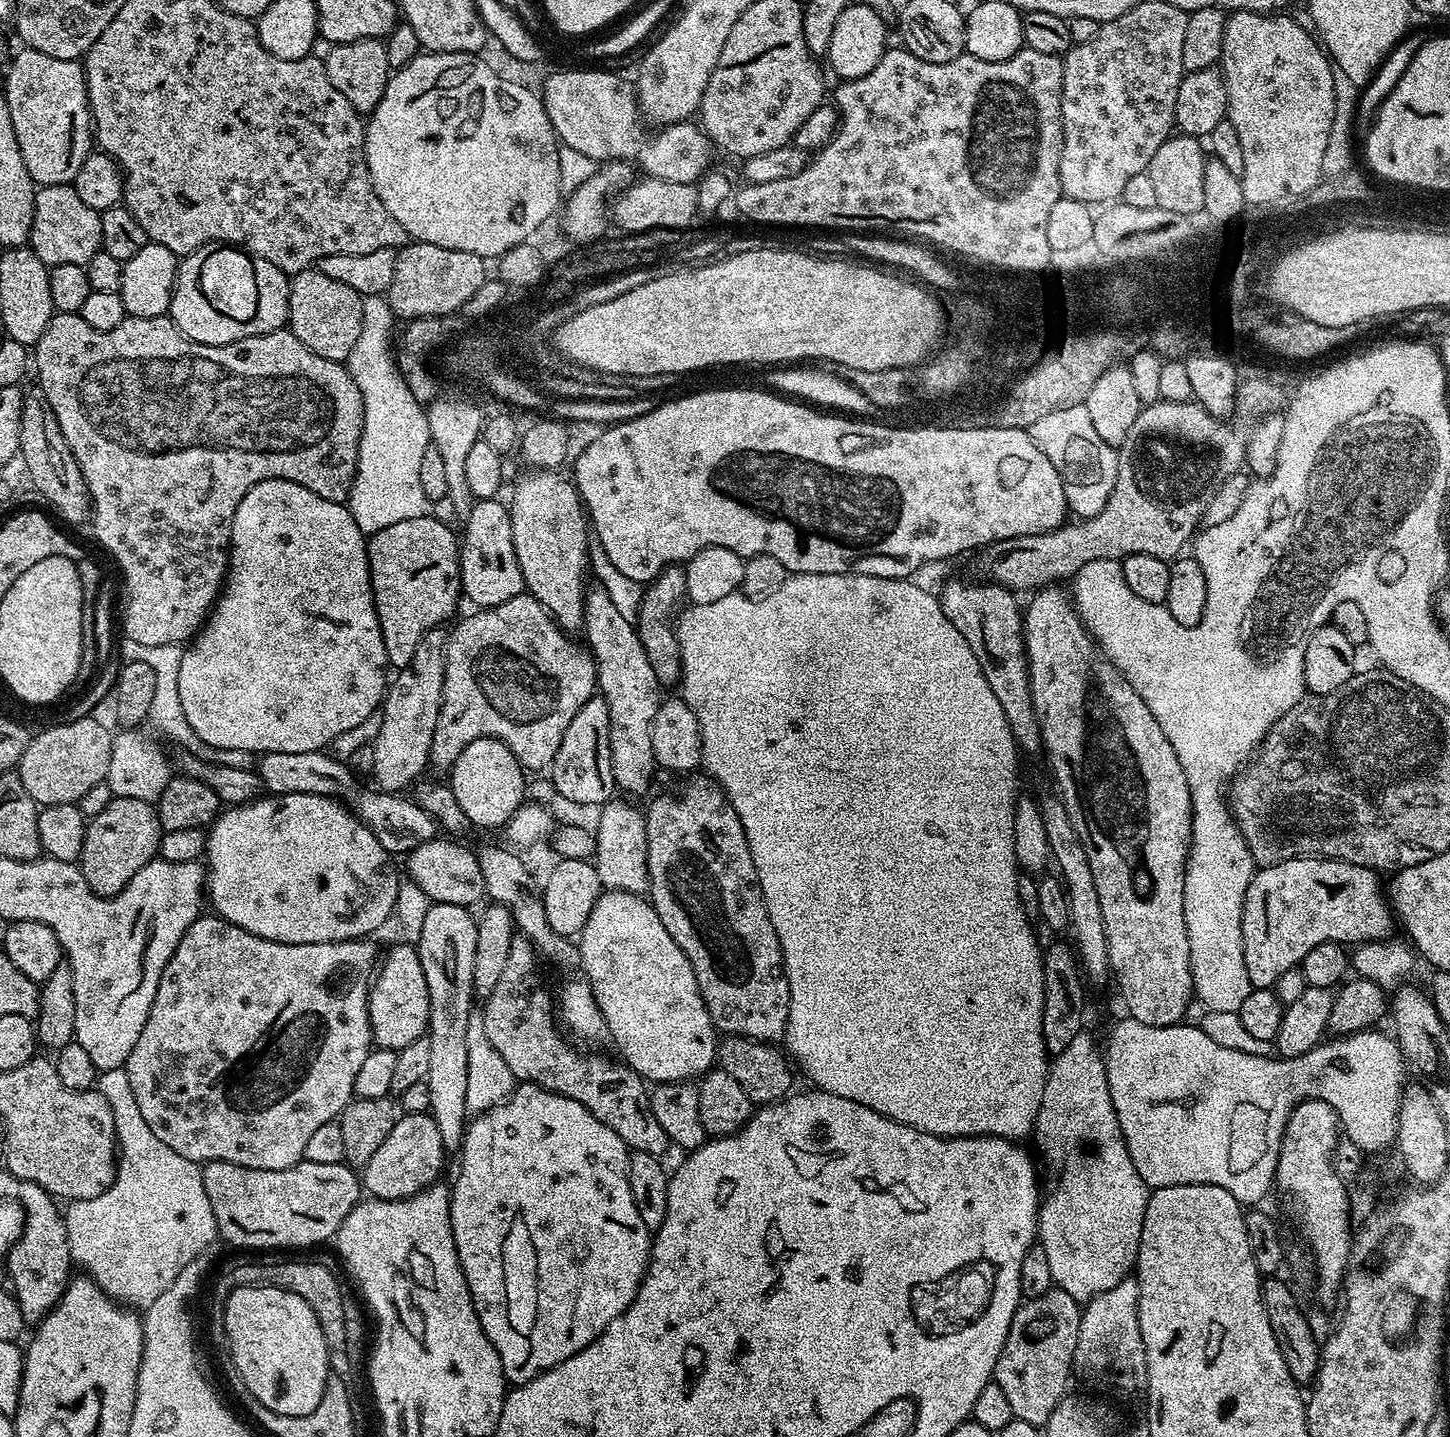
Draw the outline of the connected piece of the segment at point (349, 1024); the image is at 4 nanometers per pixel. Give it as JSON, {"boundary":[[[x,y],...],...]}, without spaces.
{"boundary":[[[201,914],[190,930],[182,934],[178,950],[174,950],[170,962],[166,962],[162,970],[146,1026],[142,1026],[142,1034],[138,1034],[138,1042],[134,1042],[134,1050],[130,1050],[126,1065],[130,1090],[134,1090],[134,1102],[138,1102],[142,1118],[146,1118],[146,1126],[150,1126],[154,1135],[162,1138],[170,1150],[182,1154],[187,1160],[225,1160],[255,1170],[284,1170],[304,1160],[306,1142],[310,1142],[314,1130],[336,1120],[354,1099],[354,1077],[366,1054],[370,1054],[374,1047],[372,1023],[368,1017],[368,994],[378,968],[378,956],[376,960],[376,948],[372,942],[361,938],[321,944],[283,944],[250,934],[215,914]]]}

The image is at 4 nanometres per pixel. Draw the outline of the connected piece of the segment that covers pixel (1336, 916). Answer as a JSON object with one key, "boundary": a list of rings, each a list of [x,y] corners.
{"boundary":[[[1299,856],[1293,860],[1283,860],[1277,864],[1269,864],[1253,871],[1252,881],[1244,895],[1244,909],[1242,910],[1242,950],[1244,951],[1244,965],[1246,974],[1250,978],[1253,988],[1272,988],[1278,982],[1281,974],[1286,974],[1286,970],[1299,966],[1304,961],[1306,954],[1314,950],[1314,946],[1322,946],[1322,942],[1335,940],[1338,944],[1345,946],[1355,946],[1370,940],[1387,940],[1393,935],[1392,924],[1394,925],[1394,913],[1386,899],[1385,889],[1380,888],[1380,880],[1377,869],[1363,868],[1357,864],[1351,864],[1345,860],[1325,860],[1319,856]]]}

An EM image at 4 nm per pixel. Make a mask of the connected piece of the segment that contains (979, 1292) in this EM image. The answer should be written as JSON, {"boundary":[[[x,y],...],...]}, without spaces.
{"boundary":[[[976,1256],[976,1260],[964,1260],[964,1264],[956,1264],[956,1268],[948,1268],[948,1272],[932,1276],[932,1280],[916,1280],[908,1284],[908,1320],[914,1321],[912,1328],[916,1328],[924,1340],[948,1340],[948,1336],[968,1332],[968,1328],[980,1324],[980,1320],[988,1316],[988,1308],[992,1308],[992,1299],[996,1296],[996,1279],[999,1276],[1000,1264],[996,1264],[996,1260]]]}

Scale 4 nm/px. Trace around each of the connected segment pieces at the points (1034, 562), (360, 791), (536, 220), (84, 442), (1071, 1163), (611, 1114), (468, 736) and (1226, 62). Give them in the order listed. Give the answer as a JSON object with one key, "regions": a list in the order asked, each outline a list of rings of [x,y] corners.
{"regions":[[[[1157,402],[1141,407],[1138,418],[1134,418],[1134,426],[1130,426],[1126,438],[1118,446],[1116,454],[1118,458],[1118,478],[1114,482],[1114,490],[1110,490],[1110,498],[1106,502],[1104,509],[1096,516],[1077,519],[1075,521],[1077,524],[1065,522],[1052,532],[1019,536],[1018,538],[1000,540],[997,544],[988,545],[987,548],[979,553],[980,564],[984,567],[985,574],[988,575],[985,577],[990,578],[991,583],[1001,584],[1003,588],[1011,588],[1017,594],[1023,594],[1023,592],[1028,594],[1033,590],[1046,588],[1055,585],[1057,582],[1064,582],[1060,580],[1066,579],[1065,581],[1067,581],[1069,578],[1075,577],[1078,570],[1091,566],[1096,560],[1123,561],[1124,557],[1130,554],[1154,554],[1154,558],[1162,558],[1167,561],[1179,557],[1189,547],[1193,537],[1197,535],[1204,518],[1206,506],[1210,502],[1210,498],[1214,498],[1214,490],[1218,490],[1218,486],[1222,486],[1222,482],[1226,482],[1226,478],[1230,478],[1245,467],[1248,446],[1248,437],[1245,429],[1235,428],[1234,425],[1228,423],[1232,422],[1219,416],[1211,416],[1199,402],[1189,402],[1187,404],[1182,402]]],[[[282,751],[266,752],[259,757],[260,765],[254,771],[273,795],[286,793],[308,793],[315,796],[331,796],[339,800],[349,811],[374,834],[382,848],[394,856],[408,854],[424,841],[437,837],[440,827],[417,803],[401,793],[382,792],[363,786],[355,771],[341,759],[325,751],[303,751],[301,754],[286,754]]],[[[429,52],[415,56],[406,66],[395,69],[388,77],[386,94],[382,102],[367,117],[364,130],[364,153],[370,170],[370,178],[382,206],[402,222],[413,241],[434,246],[446,246],[446,250],[466,250],[466,254],[478,254],[485,258],[499,258],[514,246],[525,243],[552,216],[552,211],[562,204],[559,186],[559,150],[561,145],[552,129],[550,118],[544,109],[543,99],[536,96],[524,84],[499,76],[492,68],[480,68],[479,55],[471,52]]],[[[56,312],[46,326],[42,338],[34,346],[34,372],[40,379],[44,391],[47,411],[57,419],[57,426],[65,436],[78,466],[81,468],[85,484],[89,488],[91,500],[90,527],[96,540],[116,559],[120,572],[124,575],[124,636],[142,646],[183,645],[191,641],[200,631],[212,611],[216,597],[226,579],[228,553],[232,543],[232,523],[238,510],[238,502],[258,482],[267,480],[289,480],[306,486],[318,498],[344,504],[352,493],[352,483],[356,477],[356,463],[360,449],[360,435],[364,429],[364,396],[358,382],[341,361],[322,358],[314,354],[291,330],[281,330],[242,338],[222,346],[199,344],[186,338],[178,326],[167,315],[154,318],[128,316],[114,330],[94,330],[74,312]]],[[[1083,1030],[1076,1034],[1071,1039],[1070,1044],[1061,1053],[1056,1054],[1051,1061],[1048,1069],[1048,1077],[1046,1078],[1046,1086],[1042,1090],[1042,1106],[1036,1115],[1036,1126],[1034,1129],[1036,1148],[1038,1151],[1044,1152],[1044,1160],[1048,1163],[1049,1170],[1056,1175],[1056,1181],[1052,1184],[1052,1193],[1049,1196],[1047,1193],[1043,1197],[1040,1214],[1036,1217],[1038,1243],[1042,1246],[1042,1250],[1046,1250],[1046,1259],[1050,1265],[1053,1285],[1062,1290],[1066,1290],[1066,1294],[1070,1294],[1070,1298],[1081,1302],[1090,1301],[1098,1294],[1102,1294],[1106,1290],[1110,1290],[1116,1286],[1118,1282],[1129,1279],[1130,1273],[1136,1266],[1136,1255],[1138,1254],[1140,1235],[1142,1234],[1142,1222],[1144,1221],[1148,1197],[1150,1195],[1148,1185],[1142,1182],[1138,1170],[1134,1170],[1134,1162],[1126,1150],[1126,1142],[1118,1126],[1118,1114],[1114,1114],[1114,1102],[1110,1102],[1110,1086],[1106,1078],[1104,1057],[1101,1049],[1099,1047],[1096,1049],[1096,1044],[1092,1041],[1092,1036],[1088,1032],[1088,1030]]],[[[519,934],[513,935],[506,970],[502,970],[498,986],[494,986],[482,1004],[488,1044],[498,1050],[502,1062],[510,1066],[517,1081],[537,1084],[548,1092],[557,1092],[566,1098],[574,1098],[574,1102],[582,1102],[598,1122],[606,1122],[606,1126],[622,1138],[629,1150],[663,1157],[664,1151],[670,1148],[670,1141],[666,1130],[658,1126],[658,1118],[654,1118],[644,1077],[619,1059],[587,1056],[575,1048],[577,1045],[565,1035],[558,1023],[553,993],[551,996],[547,986],[540,981],[536,960],[538,953],[532,943]]],[[[527,594],[515,596],[510,598],[510,602],[502,602],[493,608],[481,608],[473,613],[473,616],[466,617],[453,632],[449,631],[444,641],[444,689],[438,714],[438,726],[434,726],[431,767],[450,770],[454,766],[454,762],[458,762],[458,754],[462,754],[462,750],[466,750],[466,746],[470,746],[470,742],[474,742],[478,738],[494,738],[501,740],[516,755],[521,768],[529,773],[540,772],[543,768],[545,771],[554,762],[554,754],[558,754],[558,746],[562,742],[562,734],[566,734],[566,726],[570,726],[574,714],[578,714],[578,710],[582,710],[582,706],[597,691],[596,662],[592,658],[591,651],[584,646],[579,648],[572,641],[573,637],[553,620],[550,613],[542,606],[542,602],[538,602],[533,596]]],[[[1233,11],[1228,16],[1224,41],[1222,42],[1222,71],[1226,82],[1226,94],[1228,95],[1227,120],[1232,123],[1234,130],[1238,130],[1238,139],[1242,141],[1242,174],[1240,185],[1244,191],[1244,203],[1259,202],[1262,200],[1274,200],[1284,198],[1288,201],[1301,198],[1307,194],[1324,176],[1322,170],[1322,154],[1326,151],[1326,142],[1330,138],[1330,126],[1334,126],[1334,114],[1336,113],[1336,95],[1334,94],[1333,63],[1321,41],[1311,31],[1307,32],[1302,25],[1288,14],[1269,14],[1267,12],[1238,12]]]]}

